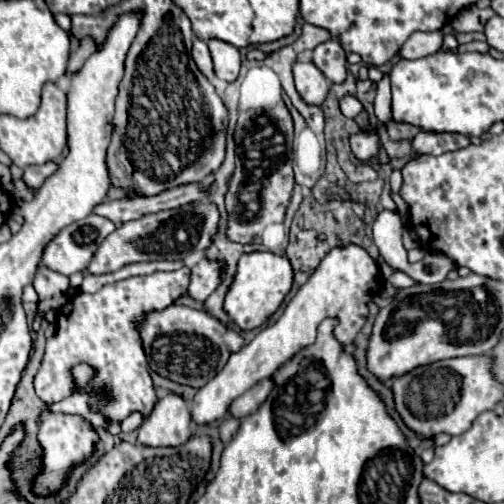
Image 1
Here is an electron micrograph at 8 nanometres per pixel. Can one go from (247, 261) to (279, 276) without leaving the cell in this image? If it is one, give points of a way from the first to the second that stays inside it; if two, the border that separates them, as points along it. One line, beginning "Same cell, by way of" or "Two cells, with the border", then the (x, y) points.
Same cell, by way of (263, 273)

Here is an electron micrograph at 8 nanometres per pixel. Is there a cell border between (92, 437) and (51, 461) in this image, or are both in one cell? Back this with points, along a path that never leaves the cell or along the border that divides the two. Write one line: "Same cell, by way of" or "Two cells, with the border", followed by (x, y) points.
Same cell, by way of (81, 443)

